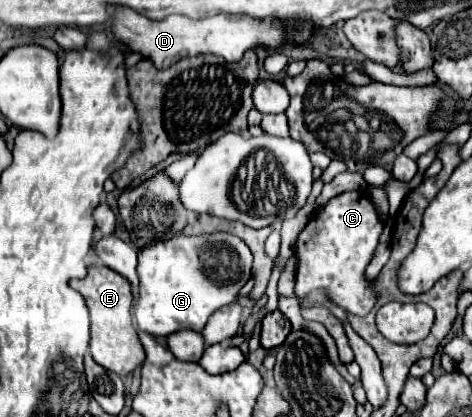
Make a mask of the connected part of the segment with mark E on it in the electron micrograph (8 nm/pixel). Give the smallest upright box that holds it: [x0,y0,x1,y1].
[69,265,145,375]

